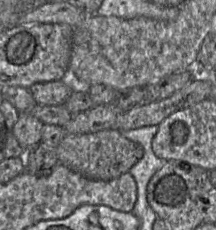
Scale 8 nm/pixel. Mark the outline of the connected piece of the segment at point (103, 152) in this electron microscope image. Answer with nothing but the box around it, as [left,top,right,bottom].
[56,129,143,181]

